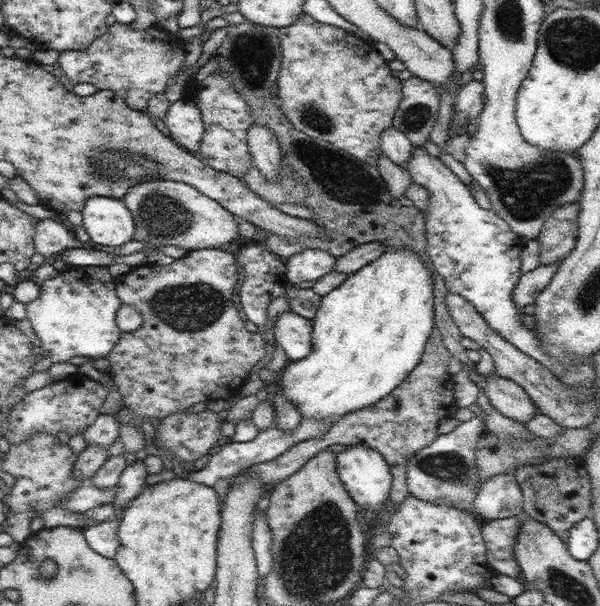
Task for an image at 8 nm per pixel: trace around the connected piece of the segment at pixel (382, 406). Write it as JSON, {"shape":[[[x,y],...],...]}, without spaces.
{"shape":[[[433,329],[426,343],[419,366],[387,396],[371,406],[352,411],[334,421],[327,433],[290,447],[289,451],[268,462],[250,466],[250,471],[258,473],[265,484],[276,483],[297,473],[314,455],[329,445],[357,445],[363,443],[378,451],[391,470],[391,491],[389,499],[400,505],[409,497],[406,467],[408,459],[424,447],[431,445],[439,435],[437,427],[444,417],[454,417],[457,411],[454,398],[454,376],[447,372],[450,352],[446,349],[441,332]]]}

